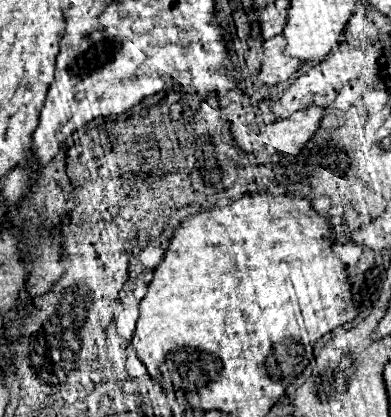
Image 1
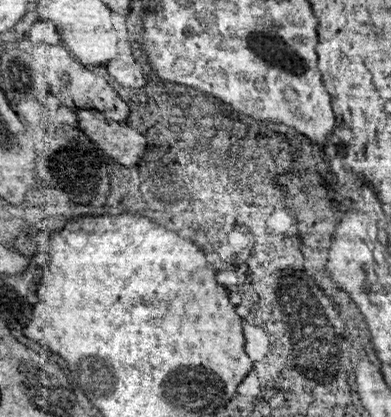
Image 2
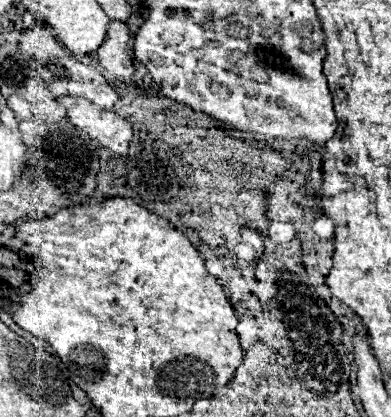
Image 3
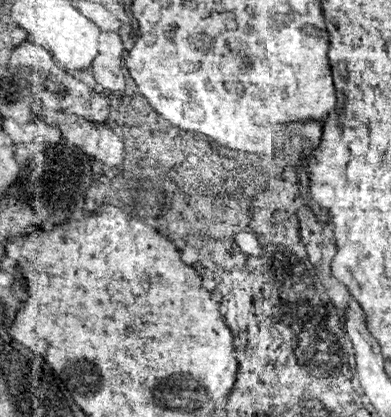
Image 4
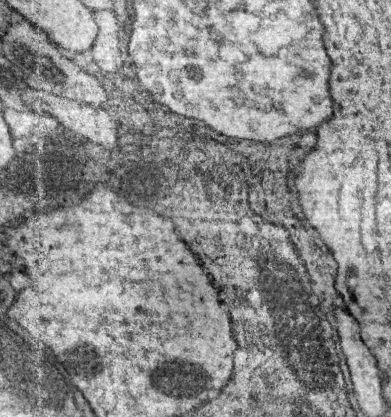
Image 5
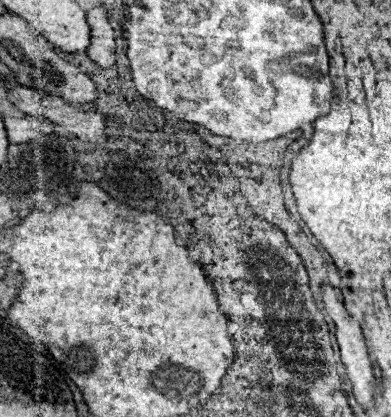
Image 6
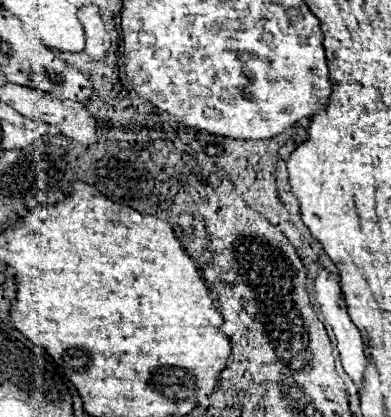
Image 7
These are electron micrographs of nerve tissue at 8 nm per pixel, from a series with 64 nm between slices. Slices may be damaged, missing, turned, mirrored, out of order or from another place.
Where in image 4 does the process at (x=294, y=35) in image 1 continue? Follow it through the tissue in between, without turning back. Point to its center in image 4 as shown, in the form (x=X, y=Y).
(x=69, y=36)

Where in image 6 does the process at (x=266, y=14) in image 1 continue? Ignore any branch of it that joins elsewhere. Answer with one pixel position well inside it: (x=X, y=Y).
(x=87, y=0)

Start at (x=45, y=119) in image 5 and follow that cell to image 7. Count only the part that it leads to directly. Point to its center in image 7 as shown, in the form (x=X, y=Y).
(x=14, y=138)

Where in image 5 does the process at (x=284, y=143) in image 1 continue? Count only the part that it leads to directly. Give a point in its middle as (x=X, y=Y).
(x=95, y=125)

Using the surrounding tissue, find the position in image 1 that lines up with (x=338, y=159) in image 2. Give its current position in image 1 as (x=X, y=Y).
(x=34, y=162)

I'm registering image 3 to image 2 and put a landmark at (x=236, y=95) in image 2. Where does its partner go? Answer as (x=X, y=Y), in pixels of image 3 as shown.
(x=242, y=106)

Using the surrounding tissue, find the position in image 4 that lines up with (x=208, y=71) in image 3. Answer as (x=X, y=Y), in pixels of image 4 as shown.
(x=206, y=87)

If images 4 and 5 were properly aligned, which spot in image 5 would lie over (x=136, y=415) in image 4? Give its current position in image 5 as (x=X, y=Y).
(x=138, y=399)

